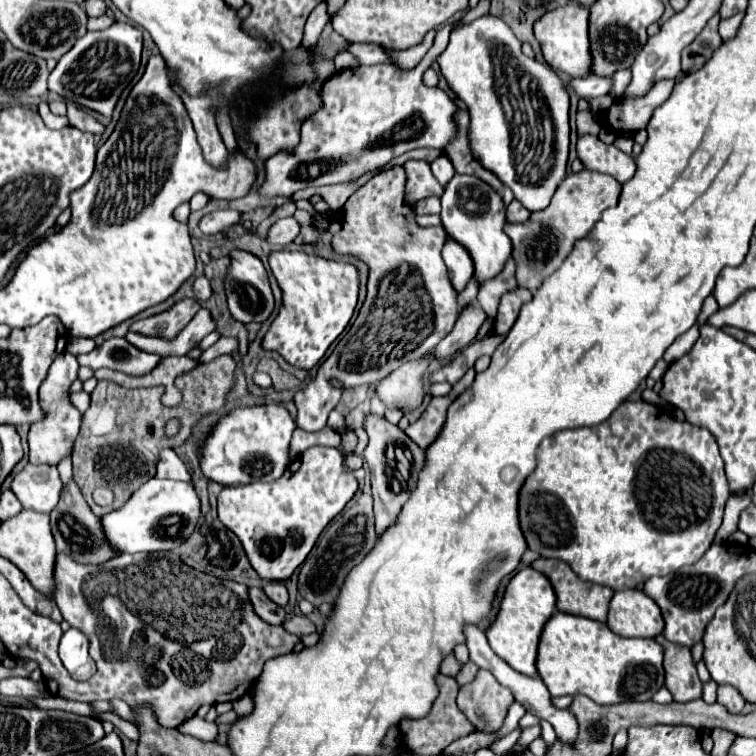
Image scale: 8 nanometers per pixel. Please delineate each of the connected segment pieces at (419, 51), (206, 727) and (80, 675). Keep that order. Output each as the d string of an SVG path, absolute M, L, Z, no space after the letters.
M432 30L424 38L424 44L420 44L416 48L408 48L408 50L388 50L388 56L392 56L392 64L398 66L400 70L412 70L414 66L418 66L418 62L430 50L430 46L434 42L434 36L436 36L436 32Z
M198 716L186 720L182 726L180 726L180 732L189 734L202 741L214 741L218 736L218 726L216 724L210 724Z
M78 628L64 632L60 640L60 660L74 680L88 680L96 672L96 664L88 654L88 638Z

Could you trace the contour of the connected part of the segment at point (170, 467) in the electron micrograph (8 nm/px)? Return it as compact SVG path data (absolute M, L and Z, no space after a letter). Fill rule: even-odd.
M162 450L158 458L158 468L156 468L156 478L168 478L168 480L190 480L190 474L184 466L184 462L172 452L172 450Z

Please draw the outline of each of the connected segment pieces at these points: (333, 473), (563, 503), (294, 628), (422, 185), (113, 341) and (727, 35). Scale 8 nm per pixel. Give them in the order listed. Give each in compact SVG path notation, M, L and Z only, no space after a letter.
M312 446L300 458L290 462L286 472L274 482L254 482L246 486L226 486L218 494L218 520L232 530L242 542L252 568L264 580L286 580L306 560L316 538L328 522L352 500L358 490L358 480L344 470L344 456L338 448Z
M624 400L612 412L612 416L598 426L560 430L554 436L542 440L542 444L536 450L536 470L524 480L518 492L518 516L520 516L520 528L524 534L524 540L530 550L538 552L544 558L564 560L566 564L572 566L572 570L582 580L602 584L618 592L626 588L636 588L638 584L646 582L650 576L666 576L670 572L676 572L682 566L690 566L698 562L704 556L704 552L712 546L716 530L722 524L722 512L728 496L730 496L730 490L724 474L724 462L720 460L716 440L712 440L712 434L706 428L696 428L688 422L678 422L670 418L666 412L662 412L662 408L652 406L648 402Z
M288 616L288 624L282 624L282 626L284 626L284 630L288 630L288 632L292 632L296 636L316 632L316 626L306 616Z
M408 160L404 164L408 182L406 182L406 202L416 204L428 196L442 196L442 186L430 172L430 164L422 160Z
M108 338L92 352L78 356L80 366L88 366L92 370L110 368L128 376L144 376L146 372L156 368L158 362L160 358L156 354L140 352L126 338Z
M742 12L742 14L734 14L734 16L730 16L730 18L720 20L720 28L718 28L718 32L720 32L722 40L730 40L732 36L736 36L736 32L738 32L738 28L740 28L740 20L742 20L742 18L744 18L744 12Z

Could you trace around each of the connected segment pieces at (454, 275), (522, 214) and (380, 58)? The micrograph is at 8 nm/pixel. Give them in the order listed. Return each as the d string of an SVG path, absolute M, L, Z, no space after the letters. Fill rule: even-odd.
M456 240L446 242L446 252L442 252L444 264L448 268L448 278L452 282L452 288L456 292L462 292L472 278L472 258L468 258L468 252L456 244Z
M514 200L508 208L506 208L506 216L508 216L508 222L510 224L520 224L520 222L526 222L530 218L530 212L518 202Z
M348 44L346 48L360 64L390 64L390 58L386 56L384 48L378 44Z

